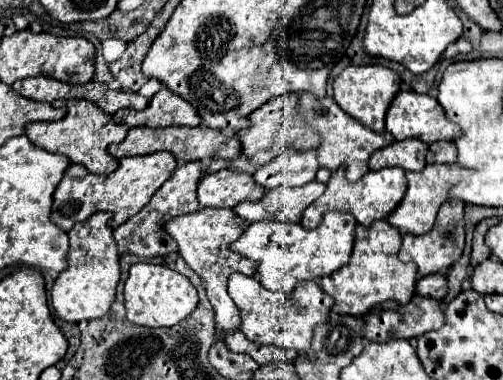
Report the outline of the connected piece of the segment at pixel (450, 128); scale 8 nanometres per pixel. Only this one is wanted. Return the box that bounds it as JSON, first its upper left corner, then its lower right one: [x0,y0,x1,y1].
[386,91,462,145]

